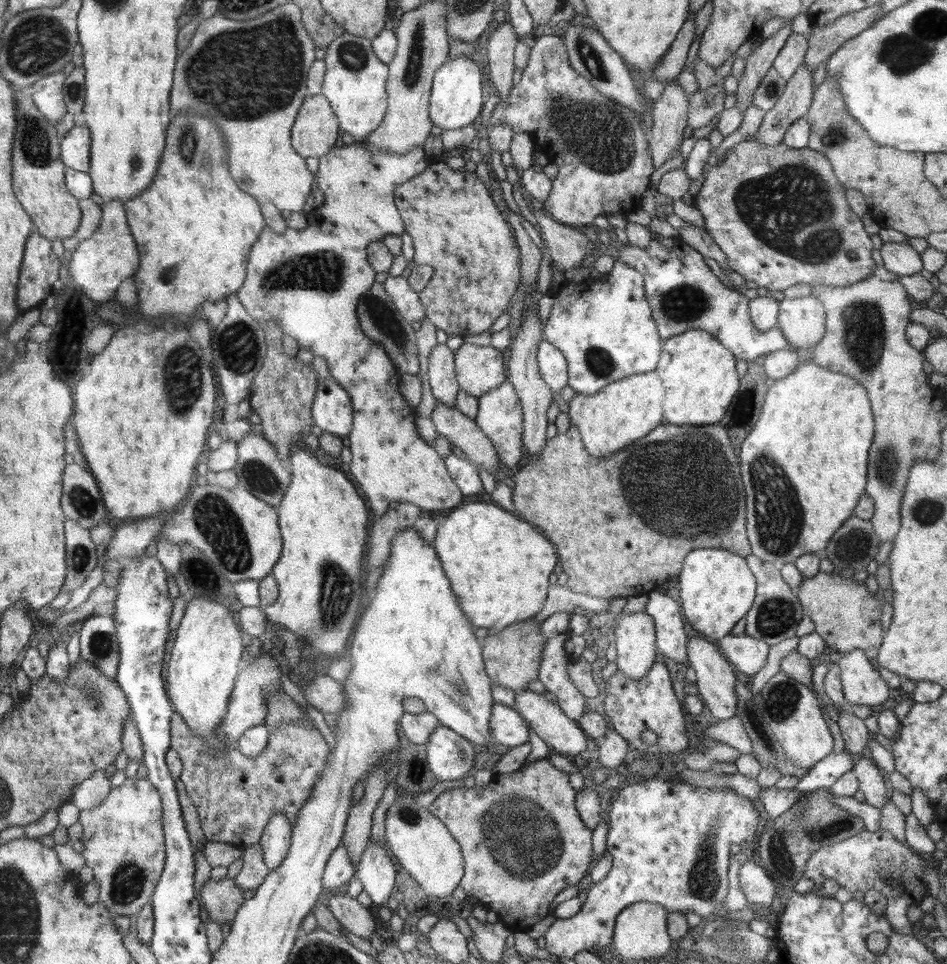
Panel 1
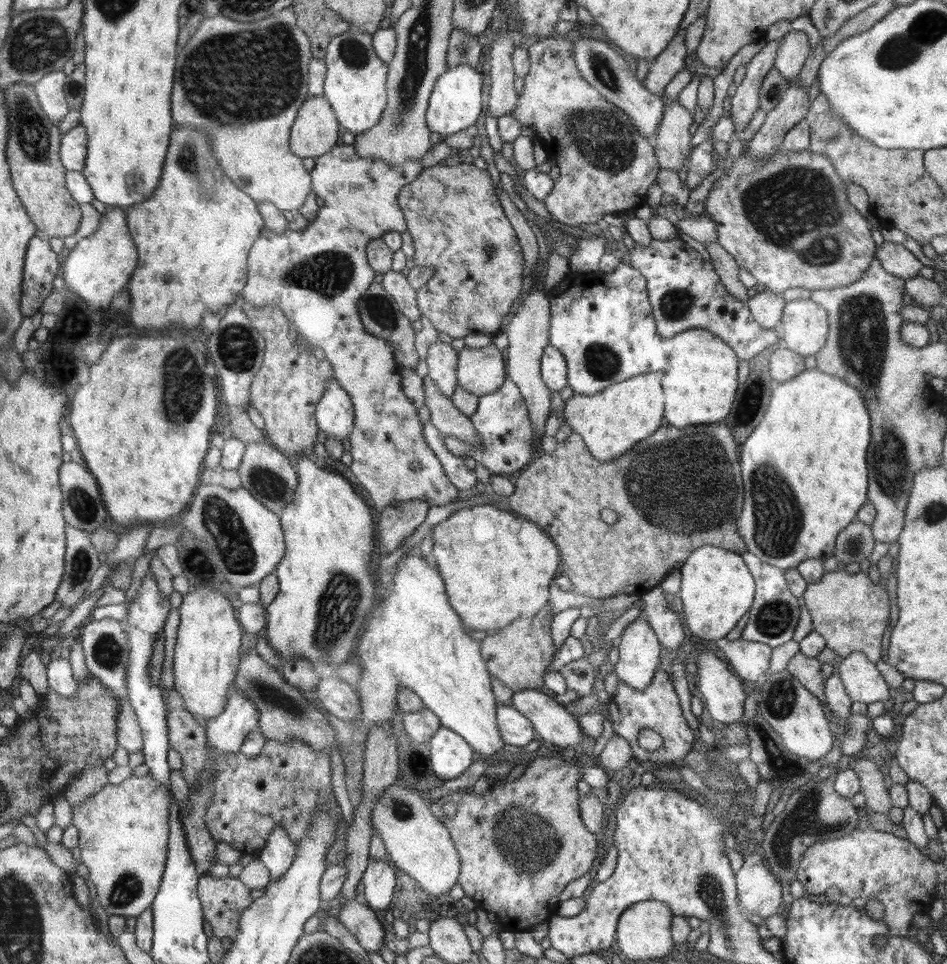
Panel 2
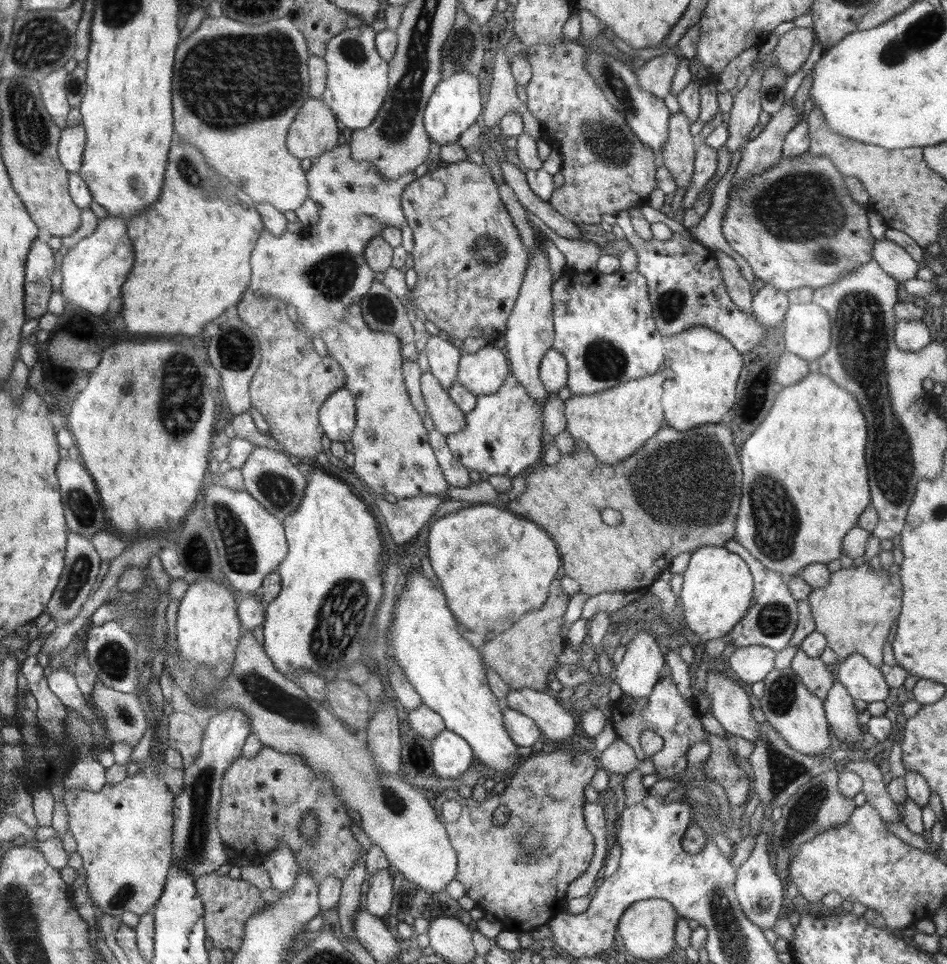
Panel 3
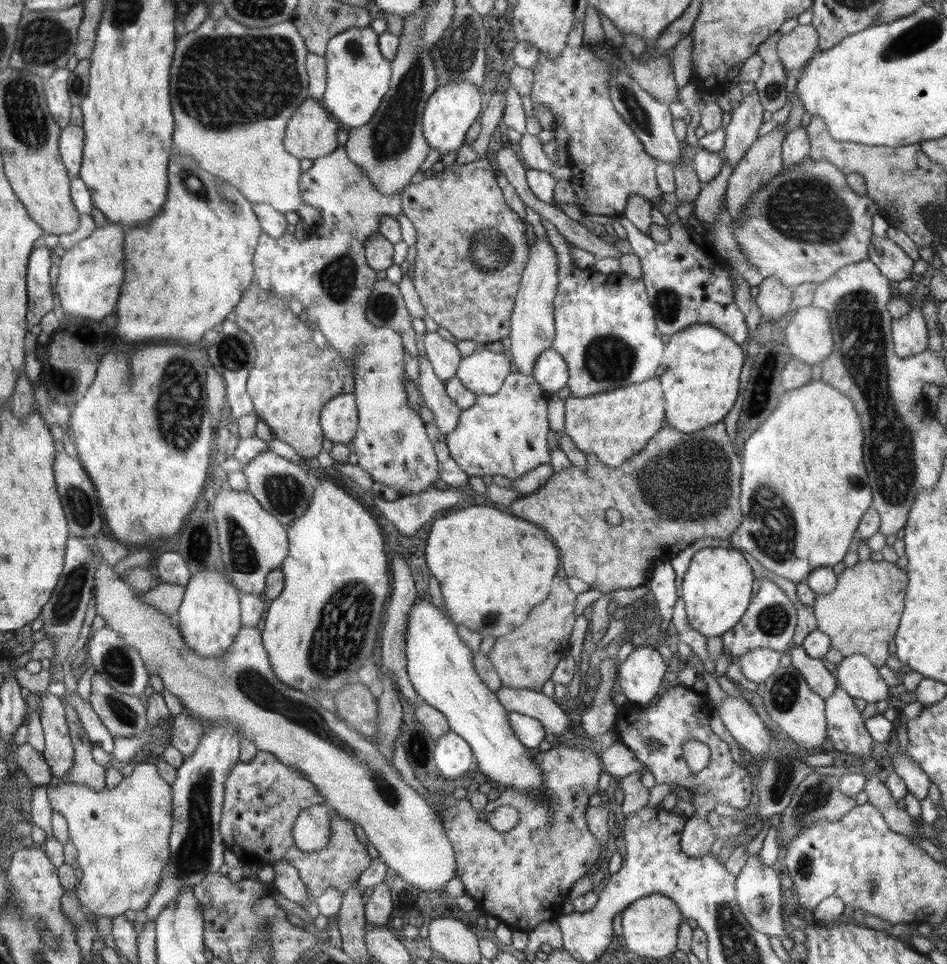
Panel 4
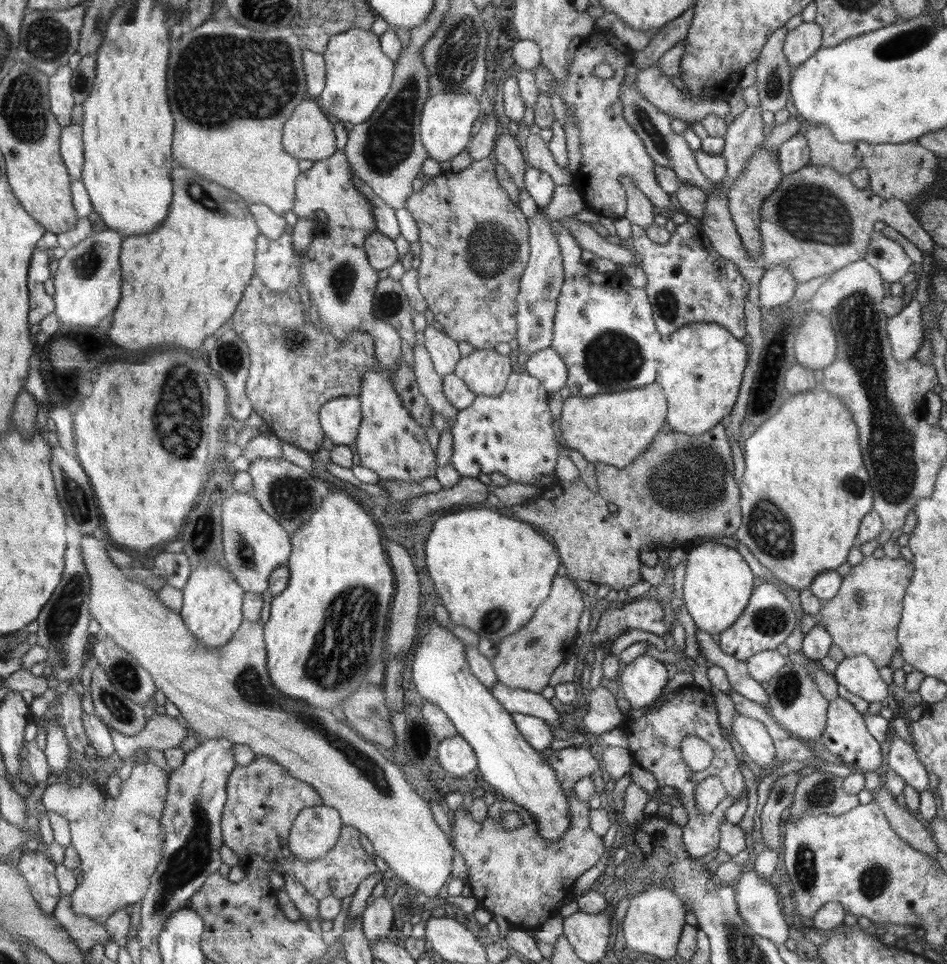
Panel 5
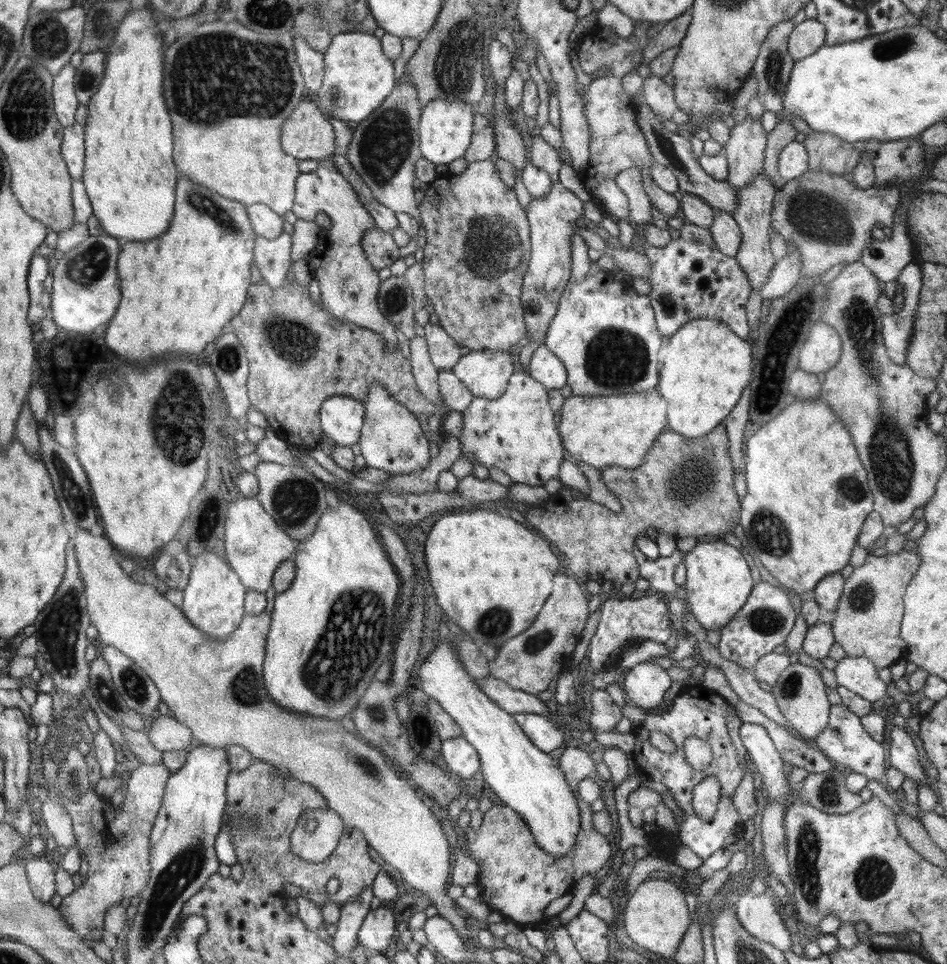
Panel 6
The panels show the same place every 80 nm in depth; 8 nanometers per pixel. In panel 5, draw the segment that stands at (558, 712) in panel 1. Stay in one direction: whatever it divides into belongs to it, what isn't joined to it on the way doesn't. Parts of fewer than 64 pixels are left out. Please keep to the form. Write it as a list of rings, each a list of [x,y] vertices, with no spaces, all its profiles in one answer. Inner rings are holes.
[[[496,681],[490,688],[491,693],[508,712],[537,716],[545,720],[549,726],[558,722],[556,702],[546,699],[541,693],[524,689],[510,688]]]

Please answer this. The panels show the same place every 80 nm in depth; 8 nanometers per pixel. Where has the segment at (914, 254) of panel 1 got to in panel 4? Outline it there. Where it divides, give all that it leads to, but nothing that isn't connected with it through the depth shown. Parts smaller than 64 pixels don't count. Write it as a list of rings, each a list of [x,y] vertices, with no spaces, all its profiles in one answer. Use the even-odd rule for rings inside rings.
[[[873,236],[868,246],[869,259],[890,281],[910,279],[914,261],[888,237]]]

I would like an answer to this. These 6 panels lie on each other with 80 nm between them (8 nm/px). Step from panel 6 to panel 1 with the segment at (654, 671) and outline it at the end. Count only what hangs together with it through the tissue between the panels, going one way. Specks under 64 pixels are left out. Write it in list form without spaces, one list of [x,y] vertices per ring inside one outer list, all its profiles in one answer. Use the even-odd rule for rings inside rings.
[[[646,612],[620,613],[615,619],[617,623],[614,630],[611,630],[610,637],[617,647],[617,670],[623,672],[628,678],[638,680],[648,674],[650,667],[657,659],[657,648],[655,641],[655,624],[652,617]]]

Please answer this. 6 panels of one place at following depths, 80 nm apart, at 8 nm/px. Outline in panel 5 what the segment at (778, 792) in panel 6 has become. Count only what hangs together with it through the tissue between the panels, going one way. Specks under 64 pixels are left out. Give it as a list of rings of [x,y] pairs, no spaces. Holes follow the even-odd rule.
[[[738,712],[734,715],[733,721],[734,736],[744,749],[746,759],[754,761],[766,774],[772,771],[776,758],[775,747],[764,723],[744,717]]]

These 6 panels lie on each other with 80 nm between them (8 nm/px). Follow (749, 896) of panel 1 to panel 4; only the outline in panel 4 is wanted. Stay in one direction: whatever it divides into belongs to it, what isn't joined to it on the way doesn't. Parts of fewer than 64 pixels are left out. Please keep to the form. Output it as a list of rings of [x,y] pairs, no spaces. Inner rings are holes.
[[[758,853],[750,855],[744,867],[736,877],[735,898],[737,904],[745,916],[745,919],[750,923],[750,926],[770,936],[781,938],[785,935],[784,920],[782,919],[782,910],[787,907],[787,903],[782,896],[782,884],[778,873],[772,867],[766,867]]]

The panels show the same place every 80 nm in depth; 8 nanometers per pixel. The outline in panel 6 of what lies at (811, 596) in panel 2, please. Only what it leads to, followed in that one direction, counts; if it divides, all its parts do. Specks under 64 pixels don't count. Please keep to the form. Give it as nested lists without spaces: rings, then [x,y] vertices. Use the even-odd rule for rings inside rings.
[[[903,548],[896,553],[889,552],[885,556],[868,554],[862,566],[854,567],[850,577],[845,580],[843,595],[835,610],[836,619],[830,622],[835,642],[844,648],[848,657],[865,656],[876,665],[877,669],[881,669],[892,666],[905,656],[907,642],[900,636],[901,619],[904,614],[904,590],[910,584],[912,576],[916,574],[920,563],[921,558],[916,550],[908,551]]]

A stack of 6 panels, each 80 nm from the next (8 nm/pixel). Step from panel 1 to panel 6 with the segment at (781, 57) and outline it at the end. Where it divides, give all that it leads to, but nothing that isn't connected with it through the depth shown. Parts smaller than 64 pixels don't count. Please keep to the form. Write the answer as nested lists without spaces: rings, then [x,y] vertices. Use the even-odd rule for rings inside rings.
[[[804,19],[790,33],[787,47],[790,56],[797,60],[816,52],[825,44],[825,26],[816,19]]]

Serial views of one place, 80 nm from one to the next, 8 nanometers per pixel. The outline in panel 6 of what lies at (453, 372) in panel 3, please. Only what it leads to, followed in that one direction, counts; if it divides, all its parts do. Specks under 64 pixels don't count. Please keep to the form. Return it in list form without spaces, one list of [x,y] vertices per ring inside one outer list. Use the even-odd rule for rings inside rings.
[[[428,323],[424,326],[424,340],[431,361],[439,371],[451,371],[462,356],[460,346],[444,331],[440,325]]]

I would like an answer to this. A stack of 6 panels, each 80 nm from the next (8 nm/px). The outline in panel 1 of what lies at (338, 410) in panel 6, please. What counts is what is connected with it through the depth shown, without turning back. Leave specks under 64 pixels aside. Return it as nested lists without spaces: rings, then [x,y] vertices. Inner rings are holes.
[[[314,355],[312,364],[317,372],[316,397],[310,411],[313,424],[330,434],[346,436],[353,425],[350,396],[330,374],[324,358]]]

